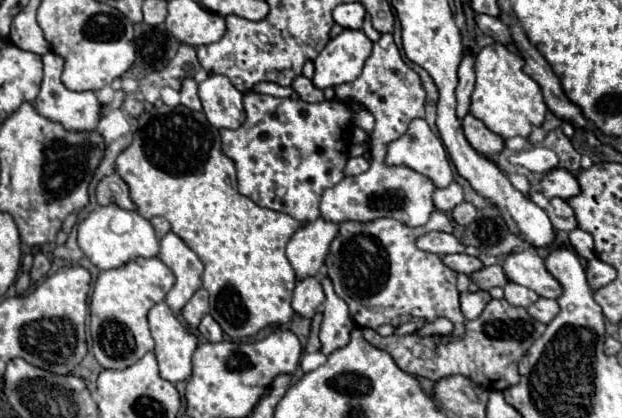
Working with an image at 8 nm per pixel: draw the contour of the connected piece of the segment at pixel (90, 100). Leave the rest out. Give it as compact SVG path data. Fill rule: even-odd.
M47 52L43 56L43 66L45 66L45 76L43 76L43 82L41 82L39 96L35 100L37 112L41 112L41 116L45 116L49 120L61 122L69 130L93 130L93 128L97 128L97 124L101 120L103 104L97 100L95 92L91 92L91 90L87 90L87 92L73 92L73 90L69 90L61 82L61 72L63 72L65 60L59 54Z

